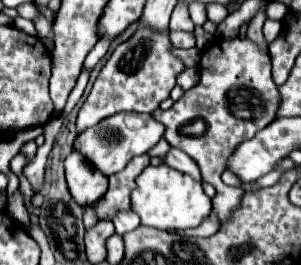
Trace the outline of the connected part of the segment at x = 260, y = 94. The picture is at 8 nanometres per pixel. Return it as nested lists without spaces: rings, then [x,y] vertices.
[[[237,36],[231,40],[219,38],[207,50],[203,50],[203,58],[199,62],[199,84],[187,90],[169,110],[153,112],[155,120],[159,120],[165,126],[165,140],[171,146],[187,152],[197,162],[203,182],[209,182],[217,188],[217,194],[213,198],[213,212],[221,226],[231,220],[233,212],[241,206],[241,198],[243,198],[243,194],[237,194],[235,188],[227,188],[221,182],[221,174],[227,170],[227,160],[241,142],[251,140],[259,130],[263,130],[275,120],[279,104],[281,104],[281,96],[279,96],[277,84],[271,78],[269,54],[263,52],[253,40]]]

